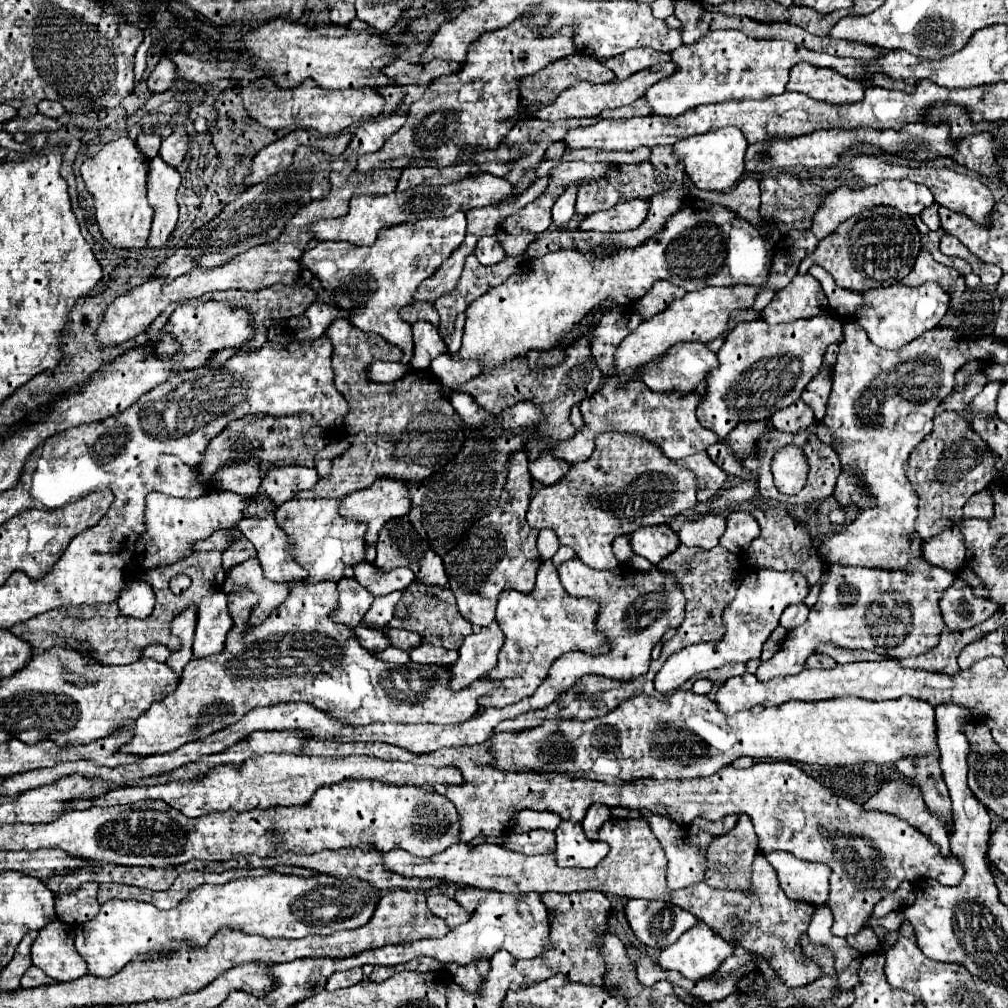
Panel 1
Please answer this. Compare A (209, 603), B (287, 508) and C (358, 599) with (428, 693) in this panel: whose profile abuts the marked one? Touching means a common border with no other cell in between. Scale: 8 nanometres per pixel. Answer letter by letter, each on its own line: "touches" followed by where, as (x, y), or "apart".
A: touches (227, 634)
B: touches (294, 557)
C: touches (336, 609)

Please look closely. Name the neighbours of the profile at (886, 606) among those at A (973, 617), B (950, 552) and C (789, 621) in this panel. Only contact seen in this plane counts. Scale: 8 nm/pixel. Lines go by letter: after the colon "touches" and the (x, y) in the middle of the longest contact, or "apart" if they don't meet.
A: touches (939, 604)
B: touches (939, 566)
C: touches (801, 623)

